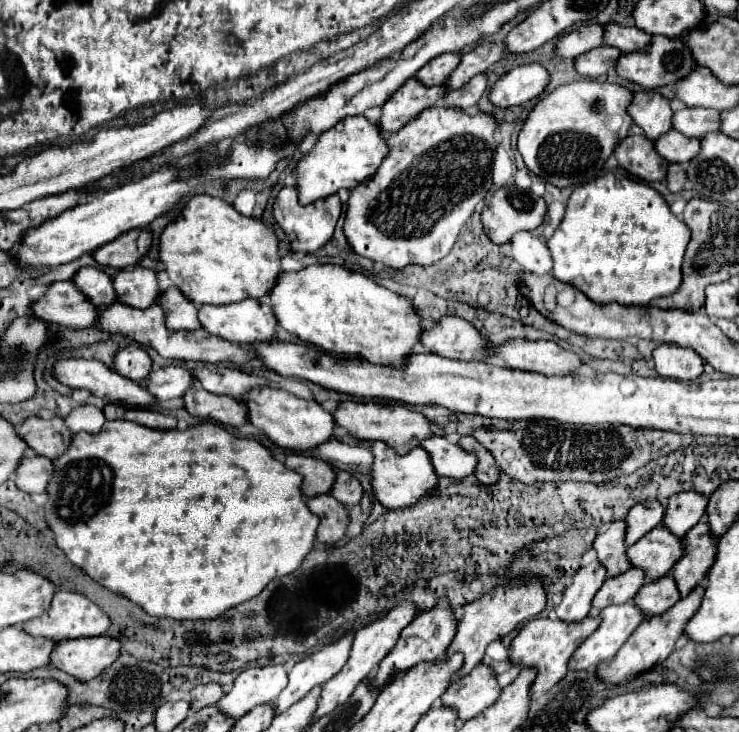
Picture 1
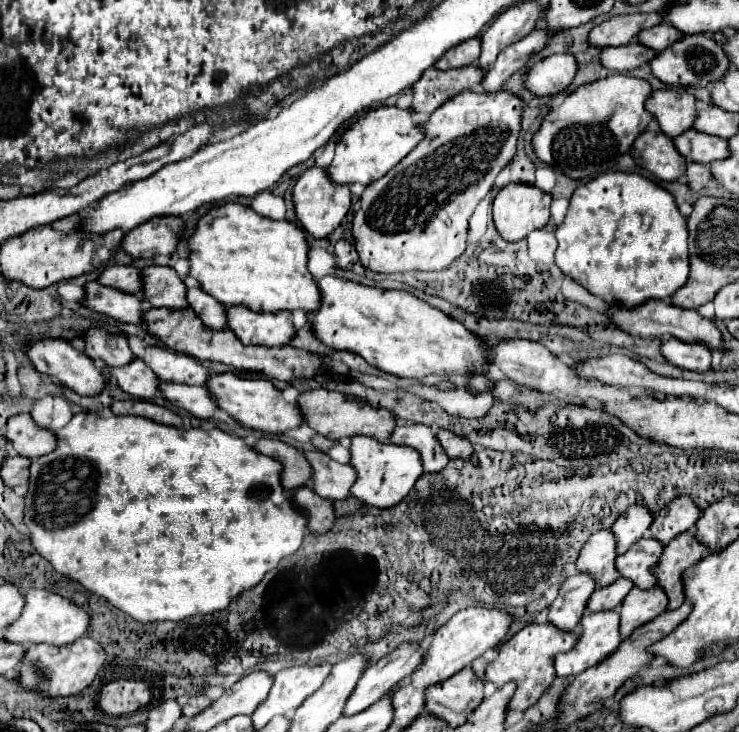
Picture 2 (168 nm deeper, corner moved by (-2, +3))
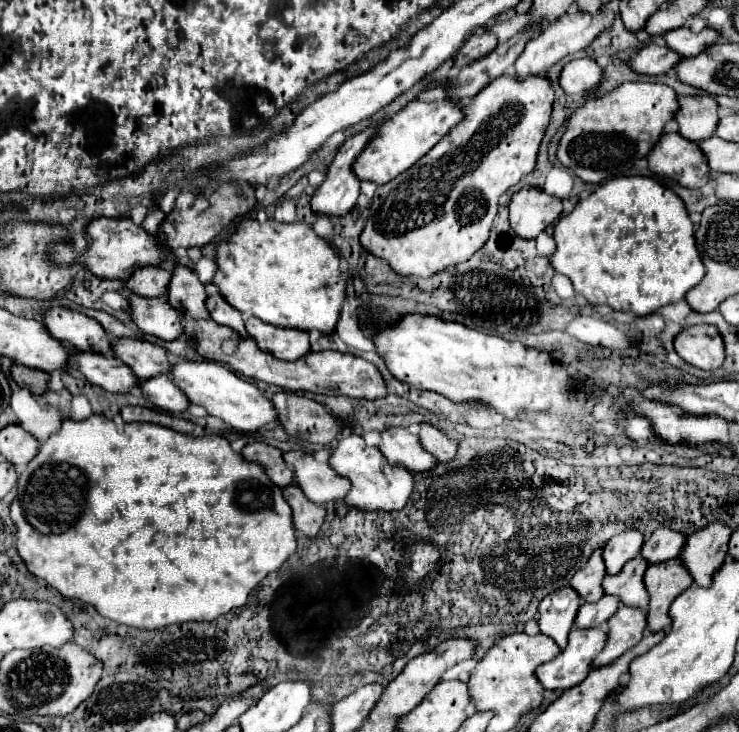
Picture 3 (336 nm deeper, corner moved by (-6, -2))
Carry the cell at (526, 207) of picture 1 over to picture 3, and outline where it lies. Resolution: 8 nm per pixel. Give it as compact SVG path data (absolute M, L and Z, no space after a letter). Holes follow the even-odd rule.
M524 187L510 199L510 227L520 239L534 239L562 213L562 201L538 187Z

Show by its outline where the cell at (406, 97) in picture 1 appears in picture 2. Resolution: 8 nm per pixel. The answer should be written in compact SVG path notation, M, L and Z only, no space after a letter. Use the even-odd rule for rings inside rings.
M474 64L446 70L446 72L430 68L412 86L414 88L412 110L418 116L430 116L438 106L442 106L452 96L464 90L480 88L480 82L484 76L486 76L486 70L478 70L478 66Z

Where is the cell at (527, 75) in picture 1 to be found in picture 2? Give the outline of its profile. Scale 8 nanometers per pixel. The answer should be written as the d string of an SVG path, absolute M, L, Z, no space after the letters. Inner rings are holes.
M554 54L534 64L530 74L526 76L526 86L538 96L558 94L572 84L576 70L578 70L578 64L574 56Z

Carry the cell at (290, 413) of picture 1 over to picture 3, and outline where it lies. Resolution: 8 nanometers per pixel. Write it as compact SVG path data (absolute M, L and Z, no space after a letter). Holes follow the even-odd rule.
M214 361L180 363L180 365L174 365L172 379L186 393L186 397L192 403L202 405L210 415L220 417L222 421L226 421L228 425L232 425L238 431L252 433L268 423L278 421L278 413L276 413L272 401L268 397L264 397L264 393L258 391L258 387L254 383L240 379L232 369L226 369L220 363L214 363Z

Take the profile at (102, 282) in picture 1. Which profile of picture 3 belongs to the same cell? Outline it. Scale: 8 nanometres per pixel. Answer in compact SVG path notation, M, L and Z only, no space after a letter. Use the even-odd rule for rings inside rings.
M142 267L136 269L130 275L130 279L124 281L124 287L142 297L164 297L168 281L170 281L170 271L162 267Z

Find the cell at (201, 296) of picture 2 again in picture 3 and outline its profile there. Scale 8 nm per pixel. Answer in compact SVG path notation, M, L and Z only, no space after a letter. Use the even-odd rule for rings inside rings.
M210 295L208 299L206 299L206 307L208 307L208 313L210 313L210 317L218 323L218 325L226 325L226 327L230 327L230 329L234 329L236 333L240 333L240 335L248 335L246 333L246 329L244 329L244 319L242 319L242 315L234 309L234 307L230 307L224 299L222 299L222 295Z

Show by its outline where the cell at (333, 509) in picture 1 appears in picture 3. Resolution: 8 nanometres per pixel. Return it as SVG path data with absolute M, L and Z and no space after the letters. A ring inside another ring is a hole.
M298 485L284 487L284 499L292 507L292 513L296 513L296 531L306 537L316 537L324 525L326 509L306 499Z

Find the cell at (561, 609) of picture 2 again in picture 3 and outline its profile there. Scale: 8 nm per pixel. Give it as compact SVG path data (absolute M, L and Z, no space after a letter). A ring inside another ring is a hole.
M562 587L546 595L540 603L540 631L552 637L560 649L568 645L568 633L574 625L580 605L582 599L572 587Z

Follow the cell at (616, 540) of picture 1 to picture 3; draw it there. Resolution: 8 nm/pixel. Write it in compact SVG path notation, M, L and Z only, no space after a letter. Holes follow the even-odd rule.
M596 549L590 555L586 567L580 569L572 577L570 585L578 591L580 597L584 597L586 601L594 603L594 601L600 601L606 595L604 587L602 587L604 577L606 577L606 567L604 567L604 559L602 559L602 549Z

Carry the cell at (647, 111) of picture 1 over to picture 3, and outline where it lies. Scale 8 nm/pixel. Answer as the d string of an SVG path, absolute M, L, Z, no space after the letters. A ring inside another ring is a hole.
M710 95L678 97L678 111L674 119L678 123L678 133L694 143L710 137L718 125L716 101Z

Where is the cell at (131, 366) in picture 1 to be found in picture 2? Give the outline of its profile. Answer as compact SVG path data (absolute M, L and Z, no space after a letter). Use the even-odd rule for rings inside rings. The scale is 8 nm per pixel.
M90 328L82 334L86 342L86 356L104 360L108 366L126 366L134 360L124 334L110 334L104 328Z

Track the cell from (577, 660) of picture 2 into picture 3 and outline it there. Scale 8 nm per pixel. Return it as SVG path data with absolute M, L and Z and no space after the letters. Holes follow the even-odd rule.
M572 627L568 647L552 661L536 669L536 677L544 689L570 689L584 681L594 669L596 655L606 645L606 631L598 627Z

